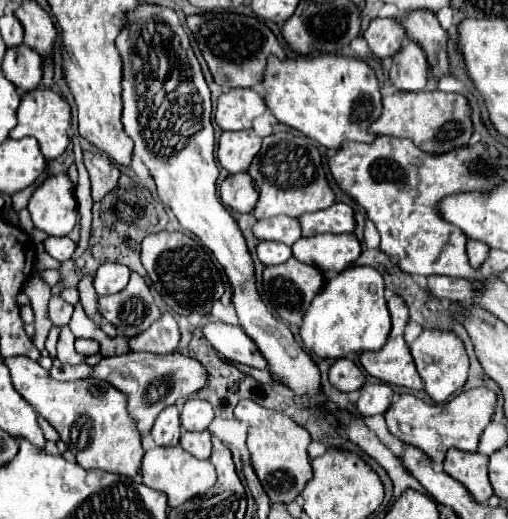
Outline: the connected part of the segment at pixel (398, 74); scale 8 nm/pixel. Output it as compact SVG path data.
M408 41L394 57L390 81L398 91L422 91L426 87L430 65L426 53L416 41Z

